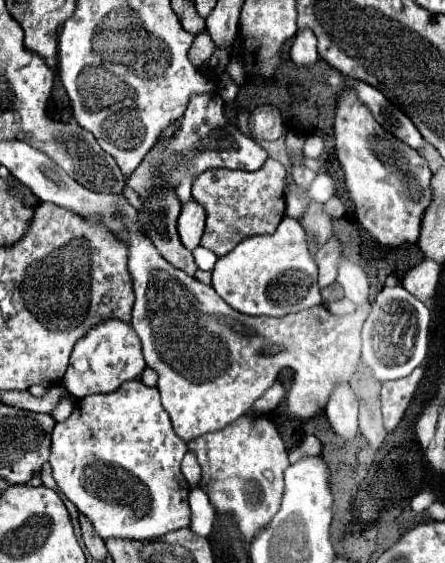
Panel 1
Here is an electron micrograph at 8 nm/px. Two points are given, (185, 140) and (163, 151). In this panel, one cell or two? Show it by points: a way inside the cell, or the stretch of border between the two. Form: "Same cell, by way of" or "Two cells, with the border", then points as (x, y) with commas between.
Same cell, by way of (173, 144)

